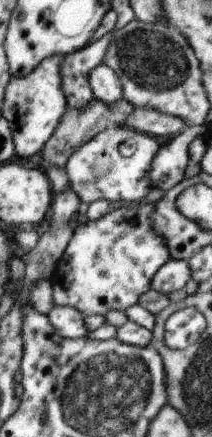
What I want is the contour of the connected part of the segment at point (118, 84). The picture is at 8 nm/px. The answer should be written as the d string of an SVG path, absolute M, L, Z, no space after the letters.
M106 63L97 66L90 74L92 94L108 106L124 99L124 85L121 76Z

